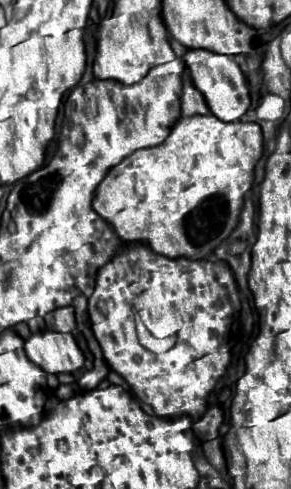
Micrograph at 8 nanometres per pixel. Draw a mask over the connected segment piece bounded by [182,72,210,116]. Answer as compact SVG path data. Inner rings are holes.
M184 74L184 94L182 94L182 116L194 114L208 114L210 108L202 96L202 92L190 80L190 74Z

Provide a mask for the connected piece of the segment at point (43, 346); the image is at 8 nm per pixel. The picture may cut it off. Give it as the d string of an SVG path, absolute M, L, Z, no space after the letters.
M42 330L26 340L28 358L48 374L74 372L84 364L84 354L72 334Z

